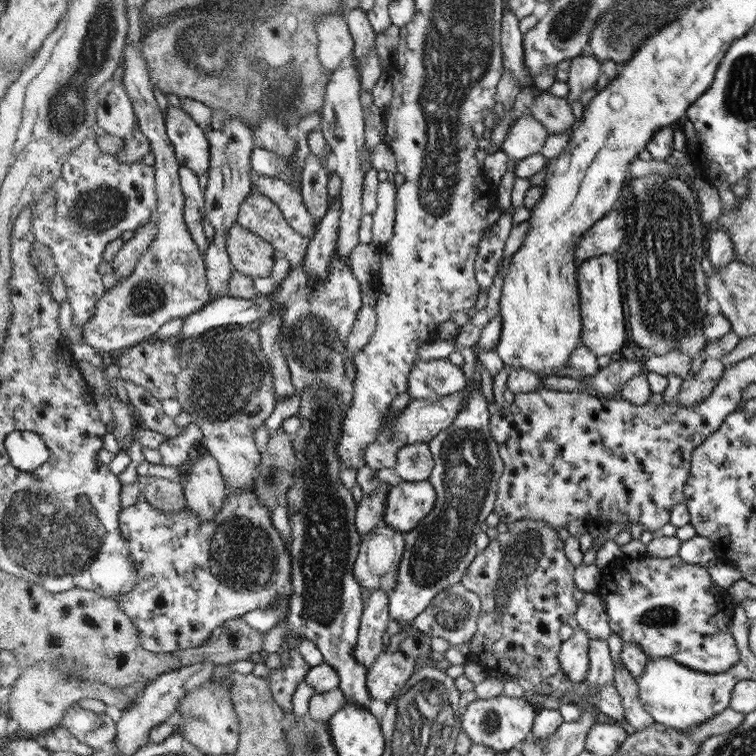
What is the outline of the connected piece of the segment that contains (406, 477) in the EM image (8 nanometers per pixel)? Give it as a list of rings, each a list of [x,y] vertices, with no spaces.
[[[429,443],[405,444],[403,447],[399,447],[397,457],[398,460],[394,468],[402,481],[422,482],[429,480],[435,465]]]

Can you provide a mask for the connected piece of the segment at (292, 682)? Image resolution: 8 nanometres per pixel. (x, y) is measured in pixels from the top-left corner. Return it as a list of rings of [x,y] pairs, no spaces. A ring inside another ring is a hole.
[[[292,633],[282,641],[278,656],[282,658],[282,667],[270,670],[271,676],[266,678],[273,700],[282,711],[292,711],[292,697],[310,670],[302,654],[294,651],[294,643],[304,640],[304,637]]]

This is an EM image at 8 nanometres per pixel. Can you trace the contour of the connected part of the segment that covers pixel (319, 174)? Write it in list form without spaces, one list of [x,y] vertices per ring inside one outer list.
[[[312,153],[308,154],[301,173],[301,190],[304,206],[314,218],[314,232],[328,212],[328,182],[330,177],[322,168],[322,162]]]

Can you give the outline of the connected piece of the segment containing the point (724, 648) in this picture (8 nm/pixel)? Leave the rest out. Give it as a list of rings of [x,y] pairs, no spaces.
[[[678,555],[670,558],[650,557],[641,560],[637,559],[631,563],[626,563],[620,572],[614,570],[614,580],[606,580],[606,588],[602,588],[602,600],[604,600],[604,608],[606,608],[612,633],[616,631],[616,635],[622,639],[623,645],[630,643],[636,646],[640,645],[640,650],[647,658],[666,657],[674,659],[678,664],[684,665],[688,669],[704,673],[724,673],[732,670],[739,662],[739,650],[736,647],[733,635],[728,630],[728,622],[732,620],[732,604],[728,600],[728,606],[726,606],[724,590],[720,586],[716,586],[705,565],[686,564]]]

